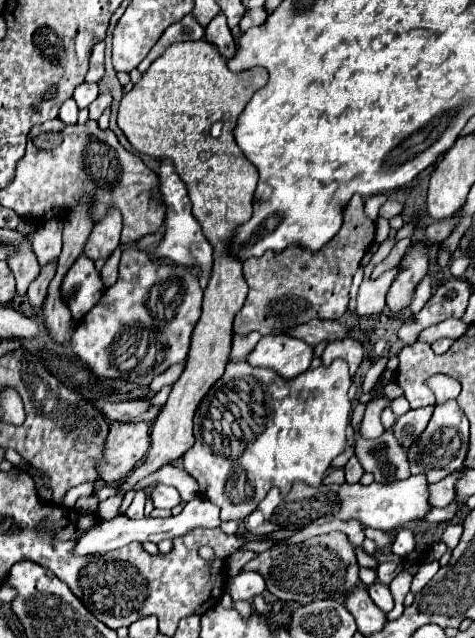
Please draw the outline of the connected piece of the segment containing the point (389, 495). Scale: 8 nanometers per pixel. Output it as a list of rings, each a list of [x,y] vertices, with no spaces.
[[[411,475],[405,481],[395,481],[391,485],[371,483],[371,485],[321,485],[321,487],[309,487],[305,483],[293,483],[291,491],[287,495],[281,495],[277,487],[269,491],[269,495],[259,503],[259,511],[263,513],[267,523],[277,525],[277,529],[289,529],[299,531],[309,523],[325,523],[333,519],[357,519],[367,527],[381,529],[381,531],[397,531],[401,525],[409,521],[419,521],[431,505],[427,503],[429,491],[427,491],[427,479],[425,475]]]

